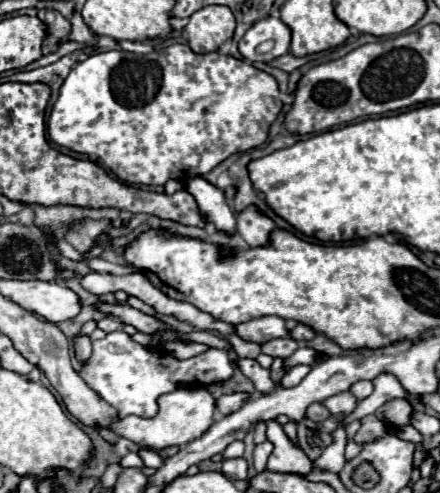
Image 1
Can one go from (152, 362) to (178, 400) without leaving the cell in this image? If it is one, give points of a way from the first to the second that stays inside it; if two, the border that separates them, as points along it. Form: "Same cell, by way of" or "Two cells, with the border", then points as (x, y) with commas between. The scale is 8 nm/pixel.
Two cells, with the border (121, 417), (134, 415), (141, 416), (142, 418), (153, 418), (158, 413), (157, 399), (162, 394), (173, 392), (176, 388), (181, 387), (204, 387)

